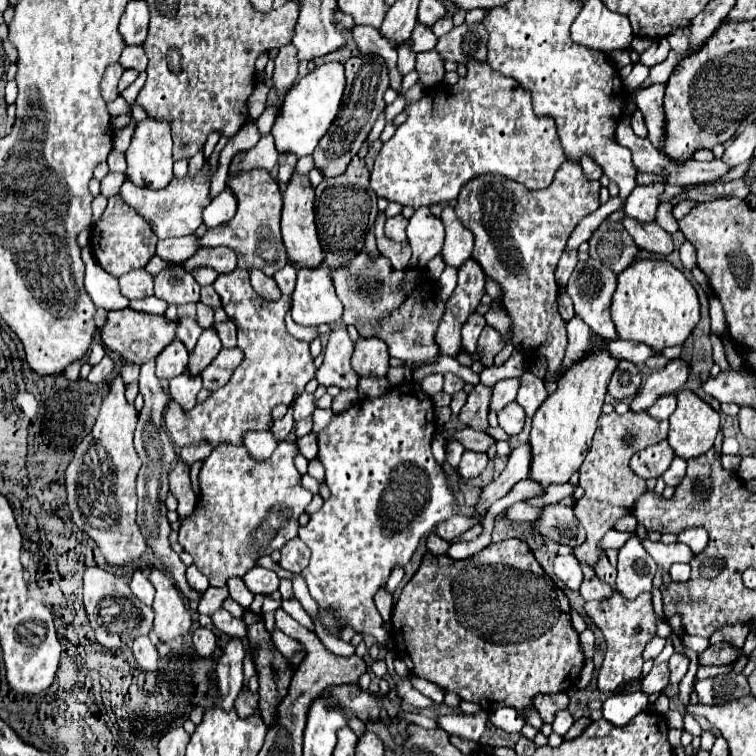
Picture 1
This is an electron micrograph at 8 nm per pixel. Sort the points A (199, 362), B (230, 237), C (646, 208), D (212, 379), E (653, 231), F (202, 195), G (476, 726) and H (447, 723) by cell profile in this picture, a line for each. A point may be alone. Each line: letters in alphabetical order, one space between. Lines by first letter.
A
B
C
D
E
F
G H

